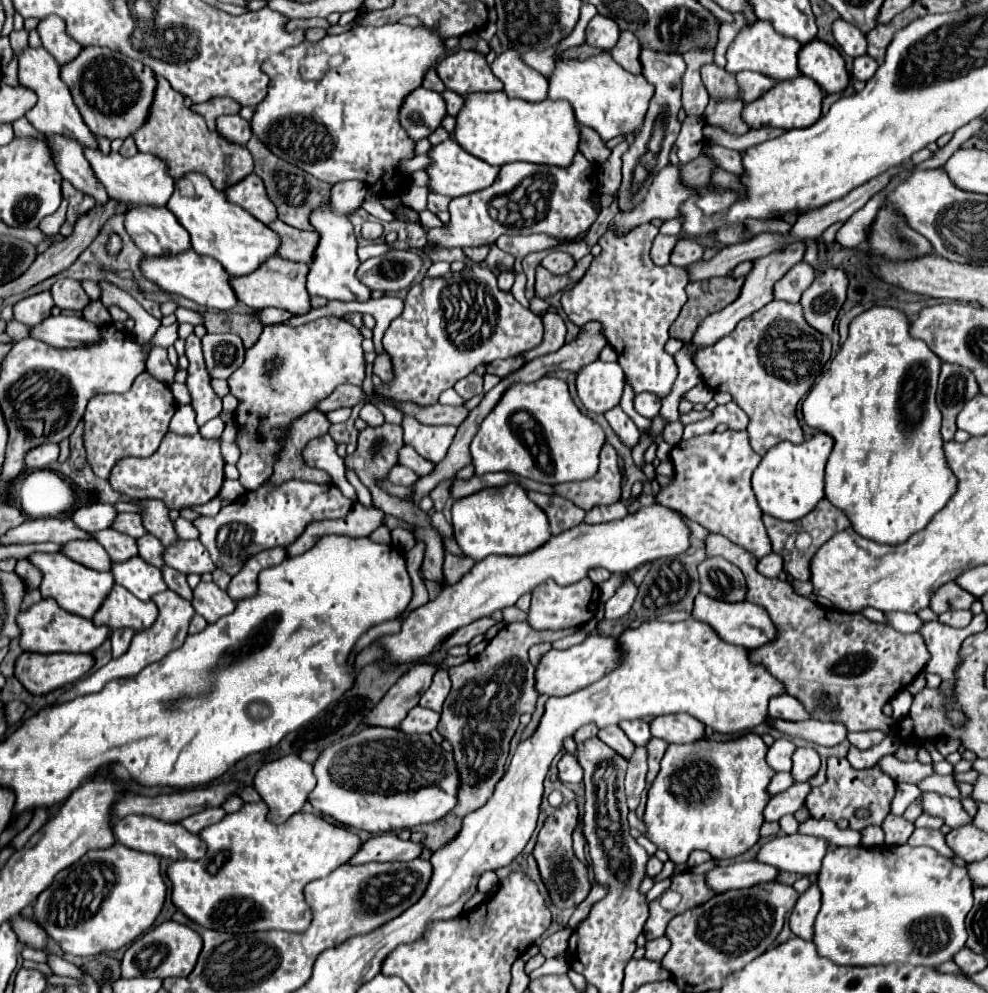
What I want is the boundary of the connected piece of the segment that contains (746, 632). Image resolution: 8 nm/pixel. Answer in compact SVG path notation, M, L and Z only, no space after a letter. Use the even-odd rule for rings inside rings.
M699 593L697 599L695 599L693 617L699 619L699 621L705 621L707 625L711 625L723 641L733 643L733 645L741 645L741 647L747 647L747 649L759 649L759 647L767 645L769 641L773 641L777 637L777 627L769 619L767 611L761 609L761 605L749 603L749 601L729 605L729 603L713 601L713 599L705 597L703 593Z

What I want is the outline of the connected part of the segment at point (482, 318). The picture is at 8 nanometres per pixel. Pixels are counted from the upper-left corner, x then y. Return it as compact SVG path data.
M467 265L459 275L459 281L469 285L469 301L465 295L455 295L453 285L455 281L451 275L445 277L423 277L421 283L413 285L405 297L403 313L391 321L389 329L385 331L383 345L391 355L393 363L393 381L381 383L375 387L375 393L389 401L397 403L415 403L415 405L433 405L437 403L439 395L445 389L451 389L459 379L473 373L479 365L489 365L497 359L517 357L543 341L543 323L541 317L525 309L515 301L511 293L503 293L497 287L497 277L491 269L483 265Z

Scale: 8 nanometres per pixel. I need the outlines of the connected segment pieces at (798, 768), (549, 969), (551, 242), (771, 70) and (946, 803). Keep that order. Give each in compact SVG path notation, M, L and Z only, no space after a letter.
M799 747L793 755L793 783L807 783L811 777L817 775L821 767L819 753L813 747Z
M547 959L539 969L535 969L529 977L541 977L541 975L555 975L555 973L567 973L569 971L569 963L565 959Z
M501 235L497 239L497 247L515 255L516 271L523 272L521 259L533 251L543 251L543 249L551 249L555 245L561 245L562 241L549 237L549 235Z
M759 19L753 25L745 25L737 33L733 43L727 47L725 69L729 69L729 73L757 71L757 73L765 73L777 81L787 81L787 79L793 79L799 75L799 67L797 67L797 51L799 49L801 49L801 45L795 39L777 33L769 21Z
M923 793L921 797L923 797L923 811L941 817L951 829L971 823L971 817L961 805L961 799L953 799L937 793Z

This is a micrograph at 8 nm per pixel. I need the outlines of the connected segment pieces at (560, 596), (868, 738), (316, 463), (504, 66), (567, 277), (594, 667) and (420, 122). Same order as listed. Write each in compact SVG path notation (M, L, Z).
M585 577L573 585L567 585L567 587L561 587L549 579L533 589L531 609L527 611L527 623L533 629L549 629L549 631L581 627L595 617L597 603L599 603L599 587L589 577Z
M865 731L865 733L849 733L849 743L857 749L869 749L873 745L879 745L885 739L883 733L877 731Z
M323 435L319 439L313 439L307 443L307 447L303 449L303 459L305 463L309 463L311 467L323 469L331 475L333 483L339 485L339 489L355 503L357 501L357 493L355 489L349 485L349 481L345 479L345 461L335 453L335 441L329 435Z
M503 51L491 65L497 79L503 83L503 91L507 97L519 97L531 103L539 103L547 99L547 79L525 65L519 57L519 53Z
M587 255L587 257L579 259L579 261L575 263L575 267L573 267L569 273L565 273L565 275L553 275L553 273L549 273L547 269L543 269L543 267L539 265L539 267L537 267L537 283L535 283L537 297L545 299L545 297L555 295L555 293L561 291L561 289L567 289L567 287L575 285L575 283L583 277L583 273L587 271L591 259L593 259L593 255Z
M595 635L595 637L587 637L583 643L569 647L565 651L557 651L551 649L543 655L537 671L535 671L535 689L537 693L545 693L545 695L569 695L577 689L583 689L595 681L599 681L601 677L609 675L613 669L617 669L617 665L621 665L621 651L619 651L619 641L615 637L603 637L603 635Z
M415 89L401 109L401 125L413 139L427 139L445 119L445 99L429 89Z

